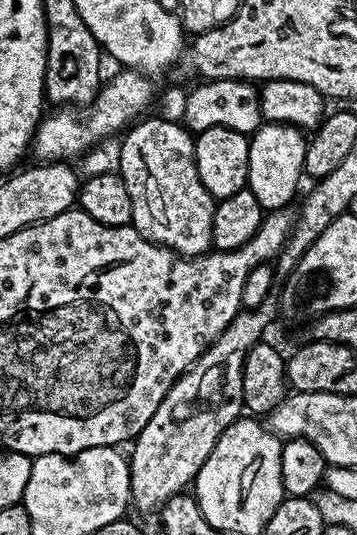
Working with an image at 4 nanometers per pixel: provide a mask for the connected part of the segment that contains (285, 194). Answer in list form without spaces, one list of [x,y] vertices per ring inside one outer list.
[[[268,122],[251,135],[248,143],[250,162],[246,186],[266,212],[286,208],[293,203],[291,200],[296,194],[300,176],[303,177],[304,174],[307,141],[305,133],[291,124]]]

